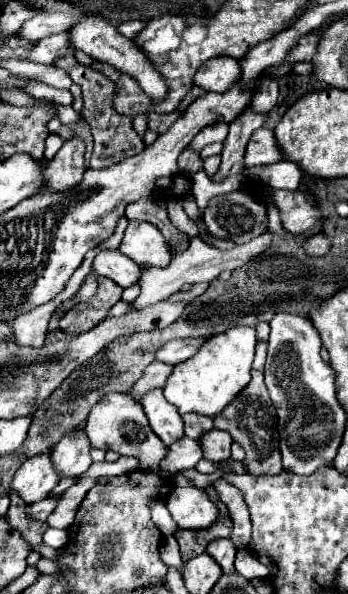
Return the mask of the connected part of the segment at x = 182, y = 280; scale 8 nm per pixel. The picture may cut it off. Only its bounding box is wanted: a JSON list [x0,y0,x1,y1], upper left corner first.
[134,233,272,309]

